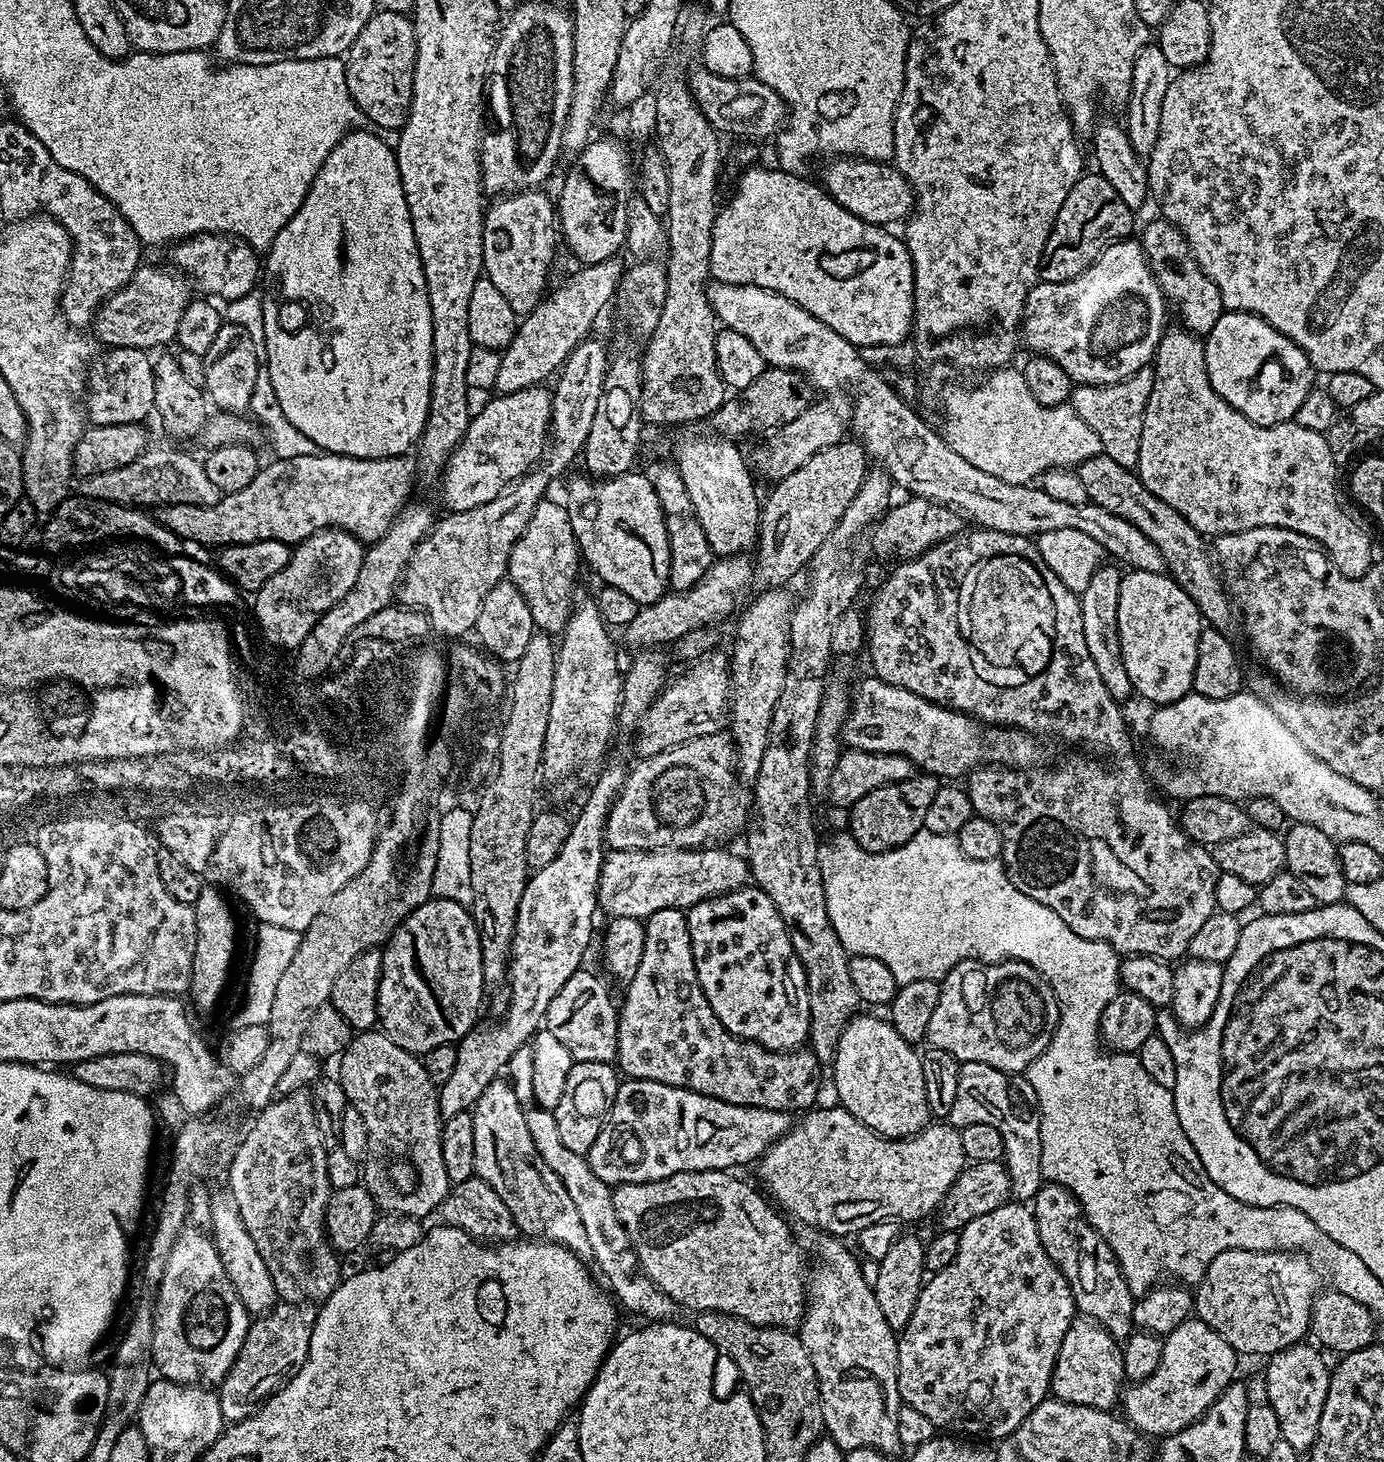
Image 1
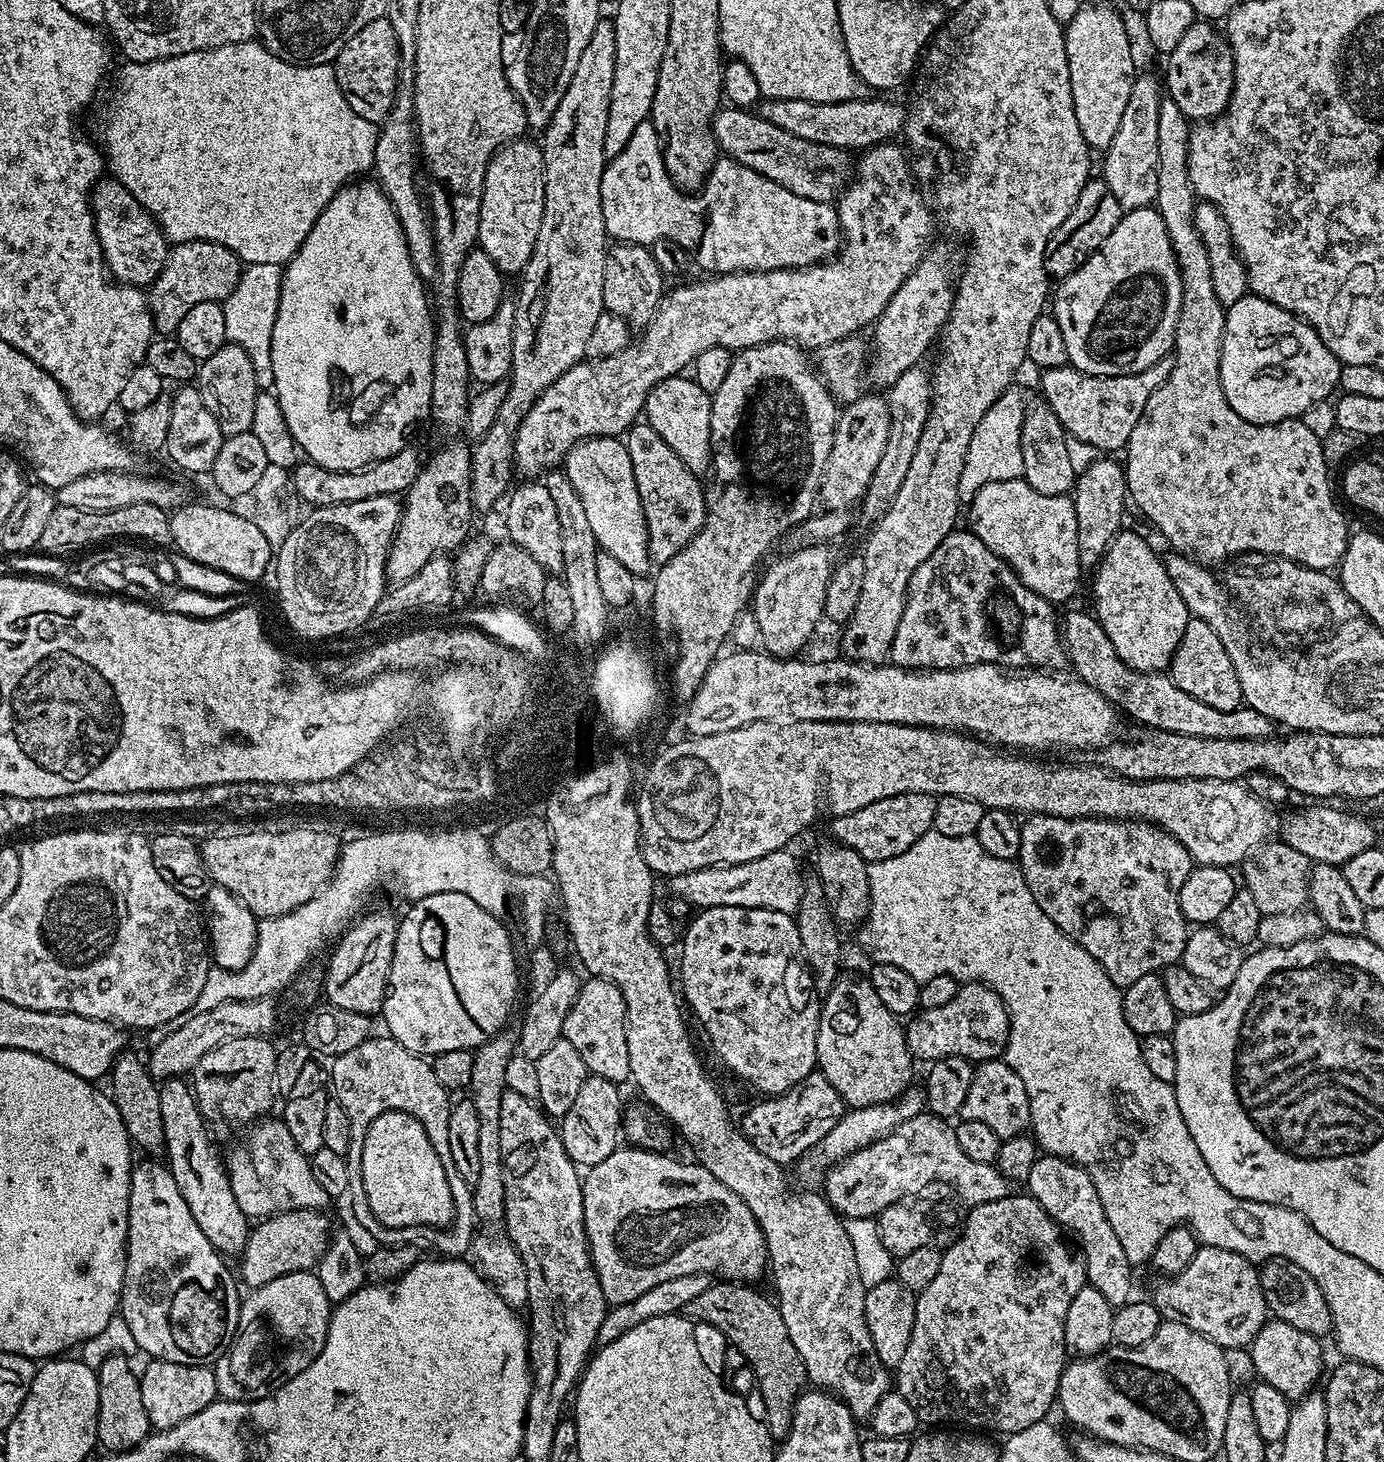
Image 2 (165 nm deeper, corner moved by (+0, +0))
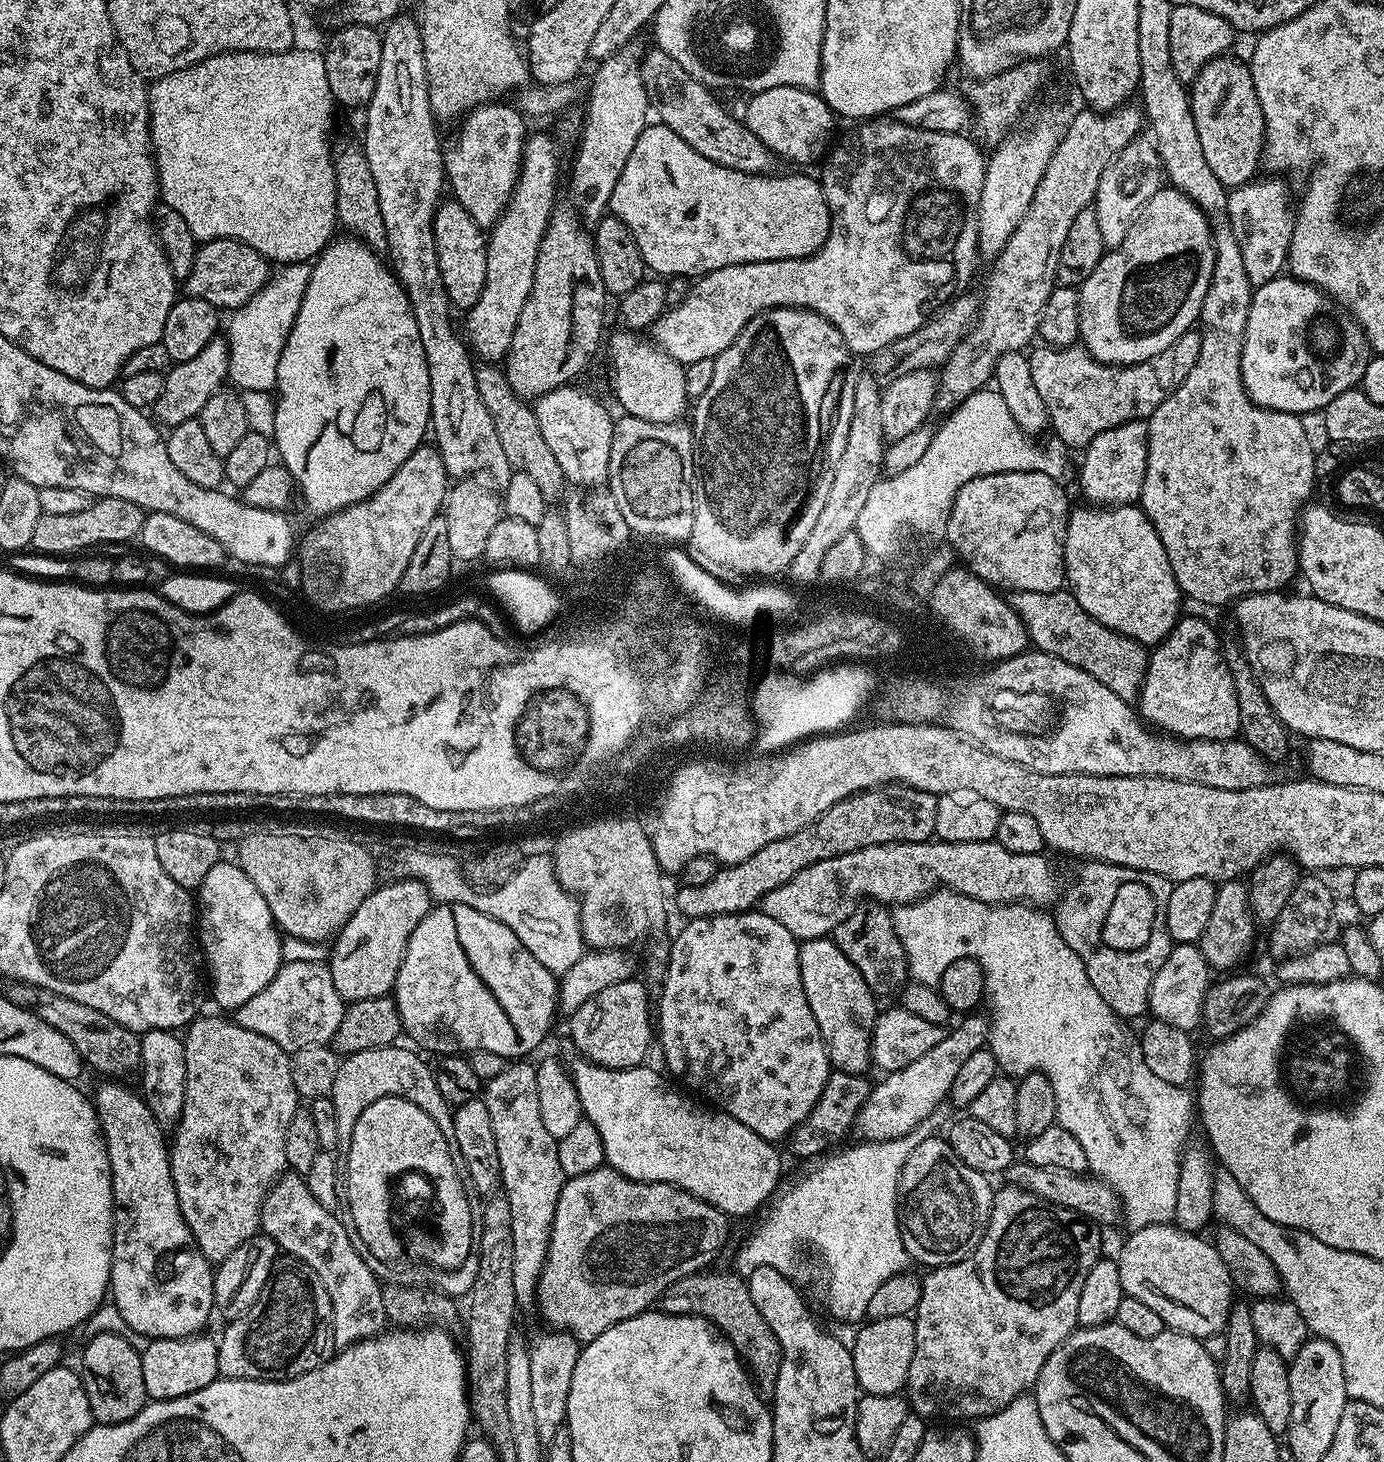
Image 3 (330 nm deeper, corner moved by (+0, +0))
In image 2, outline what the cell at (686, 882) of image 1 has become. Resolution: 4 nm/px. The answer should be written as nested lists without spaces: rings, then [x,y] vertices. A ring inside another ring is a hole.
[[[781,850],[762,854],[762,858],[754,858],[750,862],[741,864],[717,864],[715,868],[702,868],[691,870],[689,873],[678,874],[671,877],[672,896],[677,900],[683,900],[685,905],[693,909],[703,910],[717,908],[718,906],[742,906],[743,908],[765,908],[766,910],[778,910],[779,912],[795,913],[800,906],[800,899],[804,893],[805,877],[800,876],[800,864],[791,856],[791,851]]]

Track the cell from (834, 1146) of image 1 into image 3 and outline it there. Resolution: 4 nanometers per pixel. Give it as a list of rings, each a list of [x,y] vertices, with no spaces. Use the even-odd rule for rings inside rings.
[[[1014,1162],[1006,1173],[1007,1183],[1013,1188],[1021,1188],[1054,1206],[1076,1212],[1097,1226],[1120,1224],[1122,1209],[1116,1191],[1105,1180],[1095,1174],[1071,1172],[1054,1166],[1034,1166],[1027,1162]]]

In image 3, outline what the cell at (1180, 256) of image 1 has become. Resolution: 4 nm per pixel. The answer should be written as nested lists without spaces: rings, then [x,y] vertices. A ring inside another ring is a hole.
[[[1253,179],[1247,184],[1231,189],[1228,194],[1228,213],[1234,238],[1242,250],[1242,266],[1246,266],[1246,278],[1254,286],[1276,279],[1285,271],[1288,263],[1288,251],[1296,225],[1294,200],[1288,197],[1288,188],[1283,179]]]

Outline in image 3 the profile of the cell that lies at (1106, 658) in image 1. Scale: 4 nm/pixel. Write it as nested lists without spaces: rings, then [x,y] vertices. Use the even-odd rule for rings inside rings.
[[[1131,420],[1112,430],[1102,430],[1083,449],[1084,461],[1080,464],[1080,492],[1092,506],[1132,506],[1142,494],[1142,482],[1146,478],[1146,458],[1148,457],[1148,425],[1143,420]]]

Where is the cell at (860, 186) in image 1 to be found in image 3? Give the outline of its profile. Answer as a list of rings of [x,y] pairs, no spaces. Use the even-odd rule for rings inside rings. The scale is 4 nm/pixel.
[[[658,46],[653,47],[649,53],[647,51],[641,59],[640,72],[643,85],[646,86],[647,100],[655,117],[668,129],[674,130],[698,154],[702,154],[702,158],[710,158],[710,162],[726,166],[730,170],[759,176],[775,169],[772,167],[778,164],[777,155],[747,128],[739,115],[731,116],[716,101],[717,93],[713,89],[698,82],[665,51]]]

